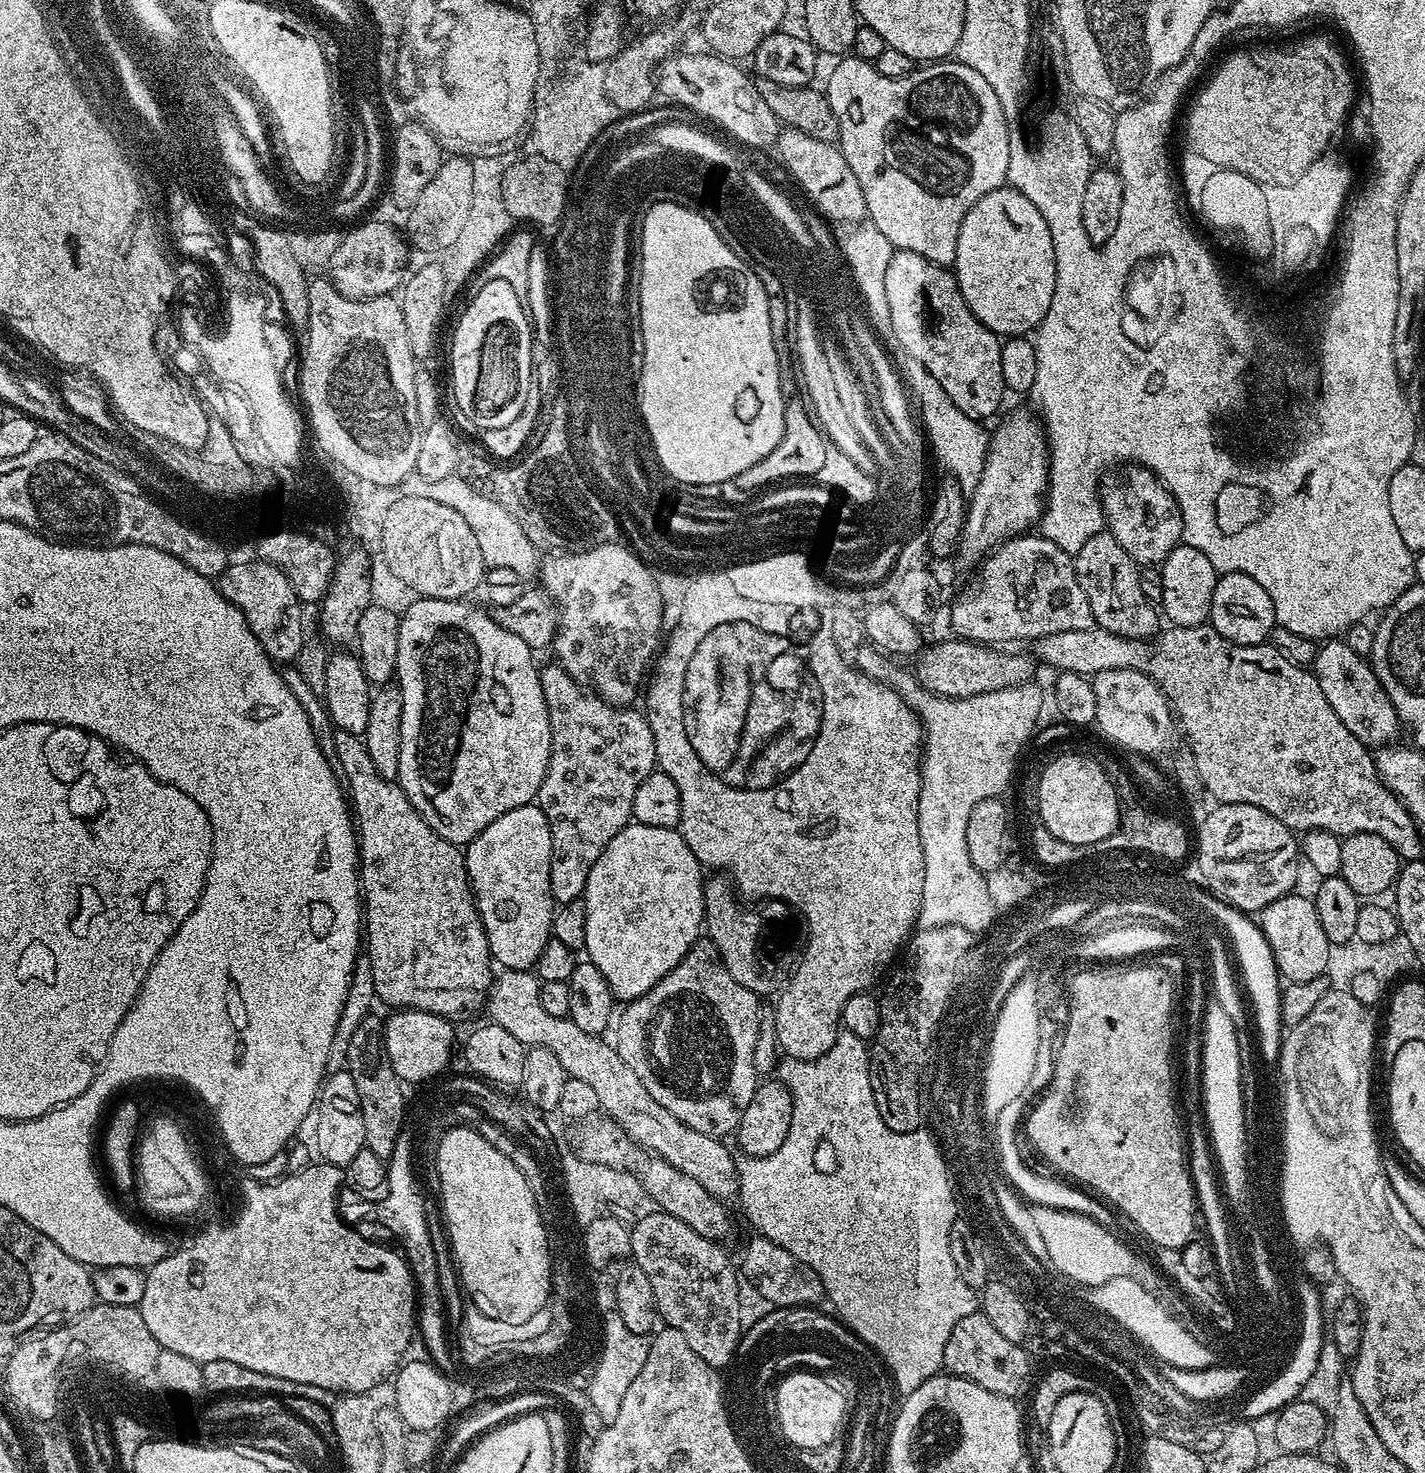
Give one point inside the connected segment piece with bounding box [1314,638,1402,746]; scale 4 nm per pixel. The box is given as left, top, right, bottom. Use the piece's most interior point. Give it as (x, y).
(1348, 680)

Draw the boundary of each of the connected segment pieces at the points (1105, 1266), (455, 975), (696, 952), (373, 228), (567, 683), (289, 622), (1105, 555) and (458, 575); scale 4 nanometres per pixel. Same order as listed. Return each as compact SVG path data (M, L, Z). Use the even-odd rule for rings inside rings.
M1033 1207L1032 1224L1044 1243L1047 1263L1061 1277L1068 1277L1104 1283L1114 1274L1130 1273L1134 1263L1132 1252L1109 1230L1097 1220L1088 1216L1079 1216L1076 1212L1063 1212L1057 1208Z
M336 730L333 740L341 762L338 772L346 781L346 796L358 837L362 936L366 941L366 959L373 974L375 999L380 1004L389 1004L392 1010L413 1008L445 1016L453 1022L468 1020L479 1008L481 1011L485 1007L488 989L494 979L494 961L488 950L486 930L476 908L472 884L468 881L464 853L421 818L396 780L387 780L378 774L361 737Z
M701 938L666 978L658 981L646 994L623 1005L624 1013L621 1016L619 1013L614 1024L614 1047L622 1062L638 1074L650 1098L666 1106L678 1122L686 1122L690 1130L698 1130L707 1136L724 1138L727 1132L728 1135L735 1133L742 1110L750 1106L758 1083L754 1046L758 1046L760 1033L760 1000L757 993L746 990L746 986L738 986L738 982L730 978L730 970L726 970L714 942Z
M368 220L365 224L358 225L353 232L340 236L340 244L327 257L327 275L332 285L351 300L387 296L390 292L388 284L399 285L405 275L404 263L408 260L408 252L410 253L409 245L399 227L396 229L384 220ZM363 276L369 280L368 288L364 288L363 282L360 281Z
M549 662L548 665L543 665L543 667L540 668L540 681L542 682L542 694L546 698L546 710L550 714L552 753L550 754L550 762L546 770L546 778L540 787L538 803L542 814L546 814L546 822L550 822L550 838L552 839L552 853L550 854L550 890L552 891L553 901L555 901L557 905L561 905L569 904L583 897L586 878L590 878L590 870L594 866L594 862L598 862L602 850L606 850L606 846L610 846L610 838L614 838L614 834L621 832L632 820L634 790L638 790L638 786L642 786L642 782L646 782L646 778L657 767L656 747L654 746L654 734L650 730L650 722L643 711L635 712L635 707L632 706L617 706L606 703L604 700L601 700L592 689L585 688L584 685L579 684L577 680L570 678L570 674L566 674L566 670L555 662Z
M255 558L240 560L237 564L229 563L219 573L218 587L231 604L242 610L250 630L254 630L254 638L258 638L262 650L266 650L270 659L274 662L295 661L306 639L305 609L294 586L290 586L290 580L286 574L282 574L282 570L278 570L278 566Z
M1107 530L1094 534L1094 538L1086 541L1086 546L1078 550L1074 563L1078 586L1082 586L1086 602L1090 602L1095 627L1105 628L1110 630L1110 634L1135 640L1147 640L1157 635L1162 620L1158 615L1157 605L1148 600L1146 594L1142 594L1139 582L1141 565L1134 558L1130 558L1126 550L1122 550L1118 538L1114 538Z
M405 496L389 506L383 519L382 534L378 548L384 551L384 564L409 588L417 597L429 600L462 600L471 597L471 592L481 587L484 582L486 565L482 558L482 550L478 546L478 538L474 538L474 530L470 530L466 518L458 514L458 510L450 510L450 506L442 506L442 502L434 502L430 498L414 498Z

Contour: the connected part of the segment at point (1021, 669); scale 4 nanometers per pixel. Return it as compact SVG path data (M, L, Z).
M951 639L944 640L941 644L932 644L929 648L927 645L915 657L914 663L916 663L916 668L914 667L914 675L929 692L935 692L938 696L952 696L956 700L961 700L962 698L970 698L971 696L986 694L994 690L1006 690L1019 684L1027 684L1035 677L1032 675L1035 674L1037 665L1034 663L1031 655L1028 655L1028 657L1023 656L1020 652L1008 652L1012 650L1005 650L1003 647L991 644L977 644L974 640Z

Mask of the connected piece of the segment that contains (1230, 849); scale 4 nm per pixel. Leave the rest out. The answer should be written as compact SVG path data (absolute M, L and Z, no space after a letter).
M1217 803L1214 807L1216 808L1212 809L1200 824L1198 842L1196 838L1194 848L1194 858L1203 865L1209 883L1216 888L1212 895L1225 900L1233 908L1240 904L1248 904L1248 914L1252 914L1252 904L1260 904L1264 908L1278 897L1289 895L1295 889L1292 887L1296 884L1300 864L1302 868L1302 848L1293 829L1278 822L1278 818L1266 814L1266 810L1258 806Z

